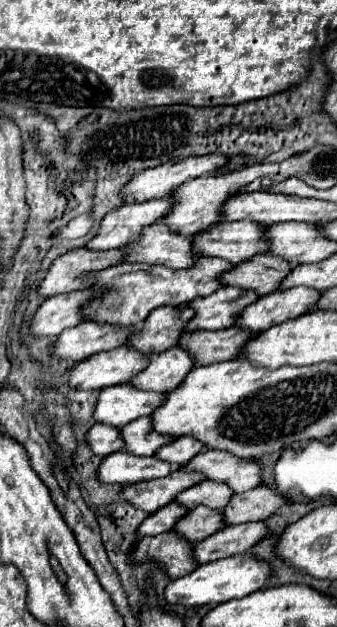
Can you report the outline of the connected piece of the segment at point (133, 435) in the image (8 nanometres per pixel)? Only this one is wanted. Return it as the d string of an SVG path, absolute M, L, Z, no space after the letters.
M149 416L129 422L127 426L121 428L121 434L125 440L125 450L137 456L153 456L157 448L175 440L175 436L161 436L153 432L153 424Z

